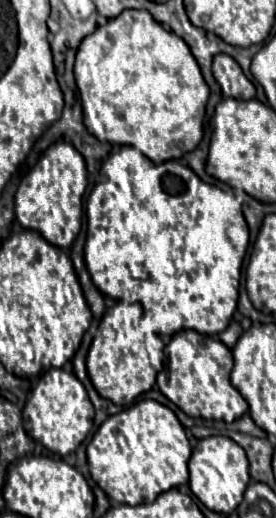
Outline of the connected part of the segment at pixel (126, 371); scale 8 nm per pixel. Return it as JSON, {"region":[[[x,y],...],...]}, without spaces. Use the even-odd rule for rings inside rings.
{"region":[[[104,294],[104,299],[105,316],[97,328],[97,336],[93,338],[94,330],[88,328],[73,358],[77,352],[83,350],[85,363],[87,357],[86,372],[89,372],[89,378],[99,396],[111,400],[117,406],[129,406],[143,392],[149,392],[156,384],[156,376],[163,370],[165,360],[164,343],[162,335],[151,332],[149,326],[145,324],[145,302],[141,302],[137,296],[125,294],[121,300],[115,300]],[[133,303],[139,303],[143,310],[139,304]]]}

